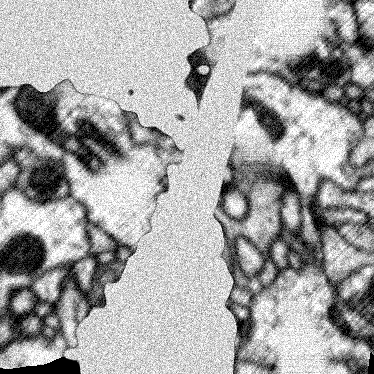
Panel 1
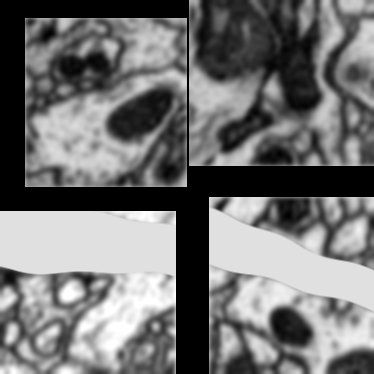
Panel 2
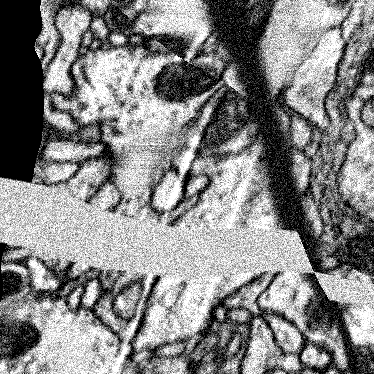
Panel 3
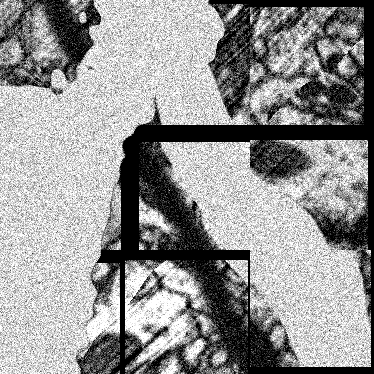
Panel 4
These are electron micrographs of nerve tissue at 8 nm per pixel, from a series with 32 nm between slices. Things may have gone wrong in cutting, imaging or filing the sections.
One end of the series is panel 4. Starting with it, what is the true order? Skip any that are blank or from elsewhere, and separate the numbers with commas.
4, 1, 2, 3

